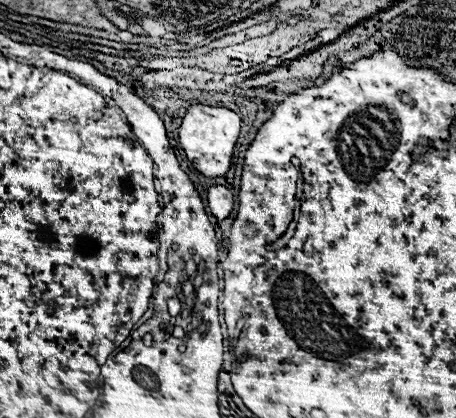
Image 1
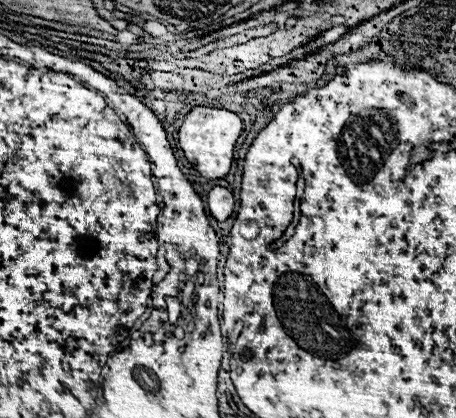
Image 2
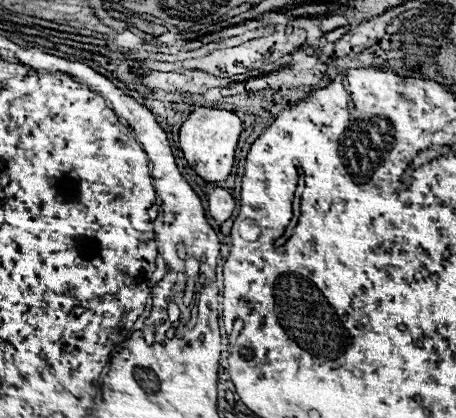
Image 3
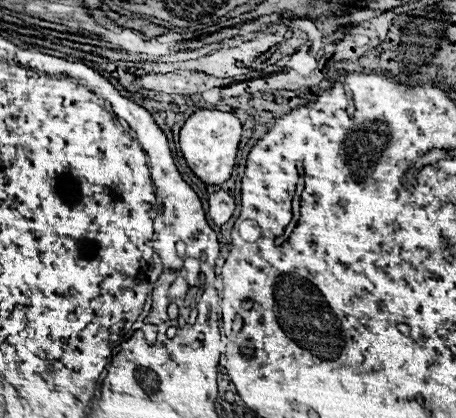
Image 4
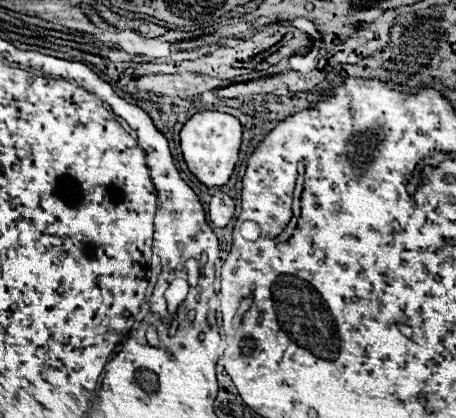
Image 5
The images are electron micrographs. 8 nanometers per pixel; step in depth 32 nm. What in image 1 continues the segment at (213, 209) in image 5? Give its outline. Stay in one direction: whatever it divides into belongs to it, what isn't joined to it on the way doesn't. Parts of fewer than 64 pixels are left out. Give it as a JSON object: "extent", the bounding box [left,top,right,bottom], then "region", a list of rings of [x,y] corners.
{"extent":[208,184,234,220],"region":[[[218,184],[208,190],[208,208],[218,220],[228,218],[228,214],[232,212],[232,206],[234,206],[234,196],[230,188]]]}

